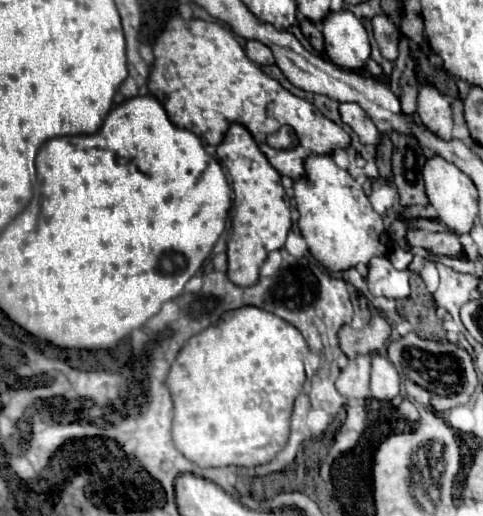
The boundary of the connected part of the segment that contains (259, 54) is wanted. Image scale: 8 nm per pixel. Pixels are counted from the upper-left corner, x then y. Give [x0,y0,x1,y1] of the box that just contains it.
[245,40,275,66]

